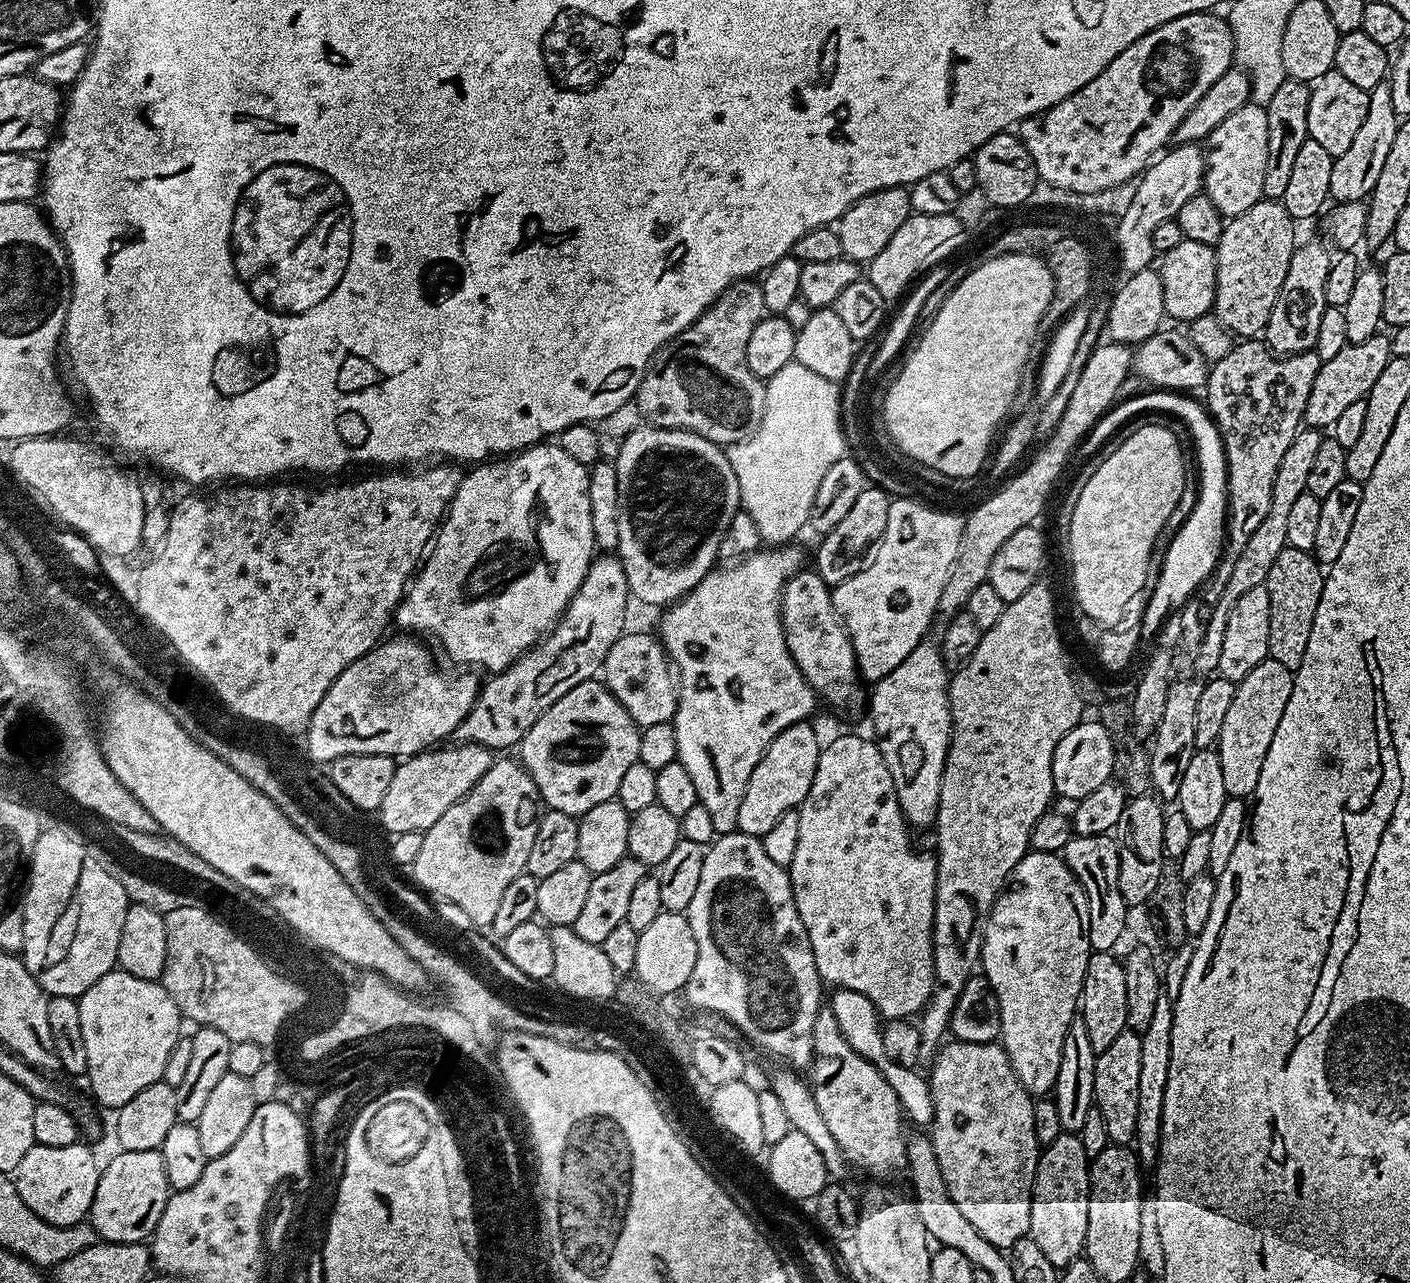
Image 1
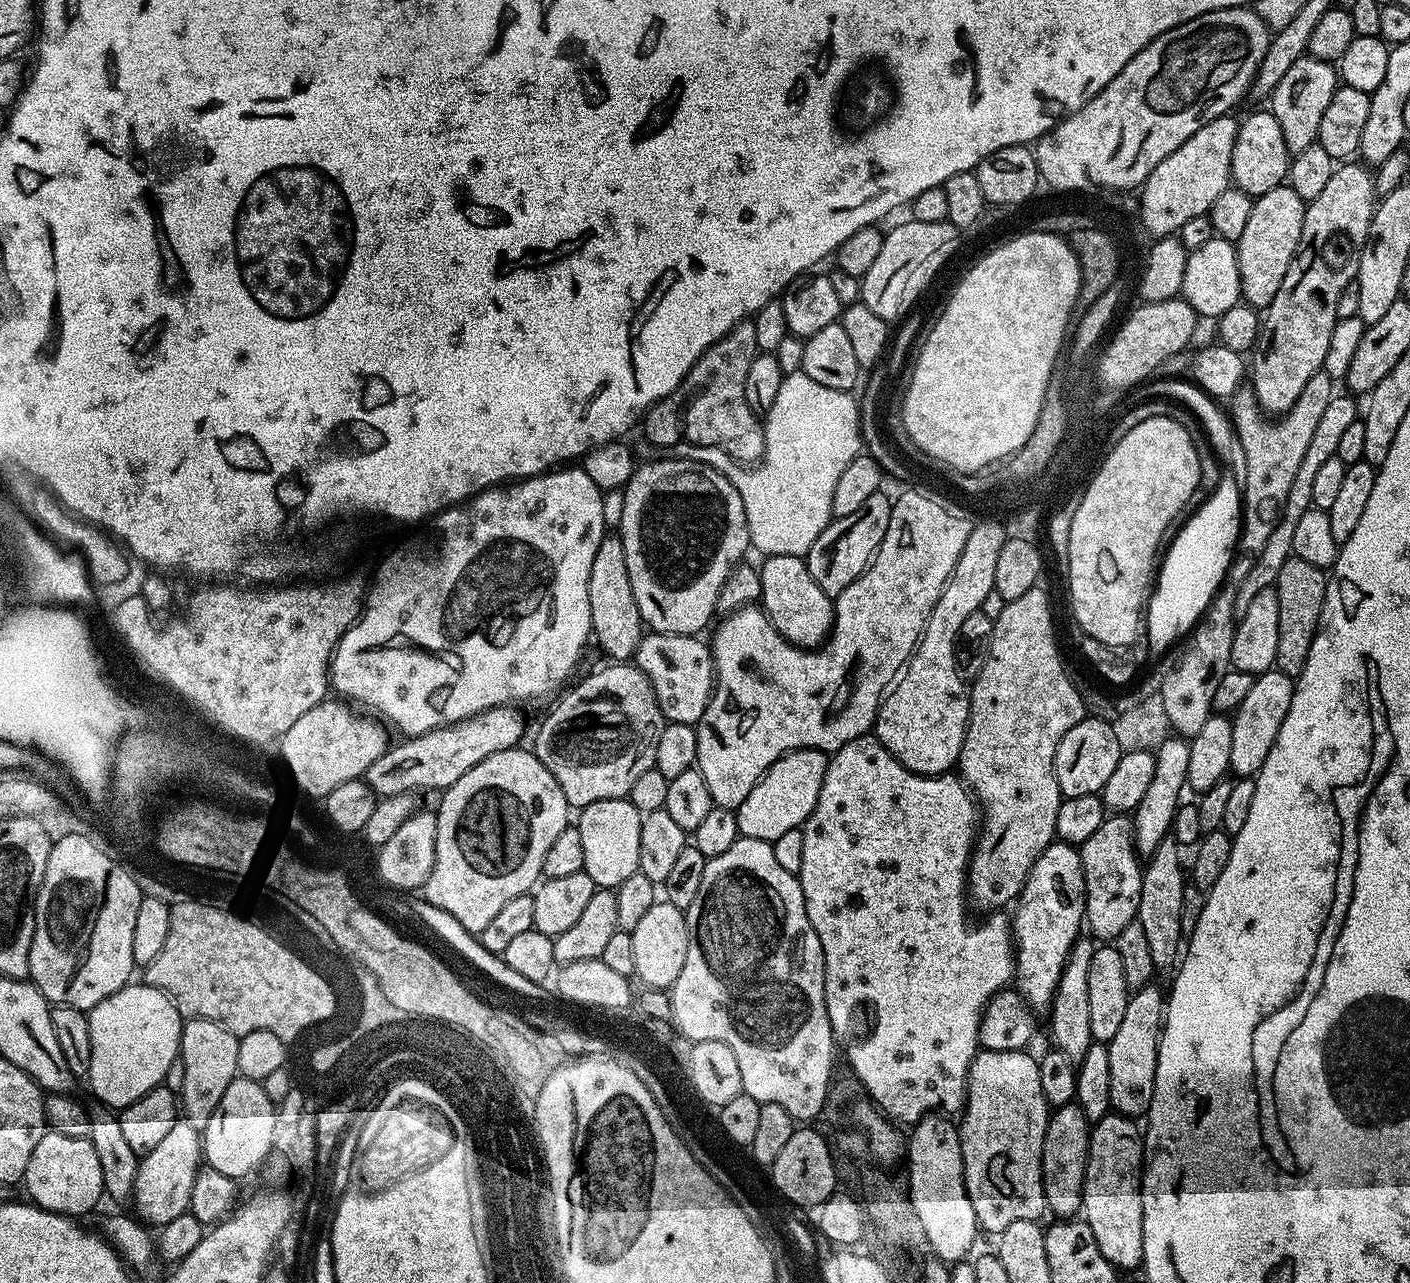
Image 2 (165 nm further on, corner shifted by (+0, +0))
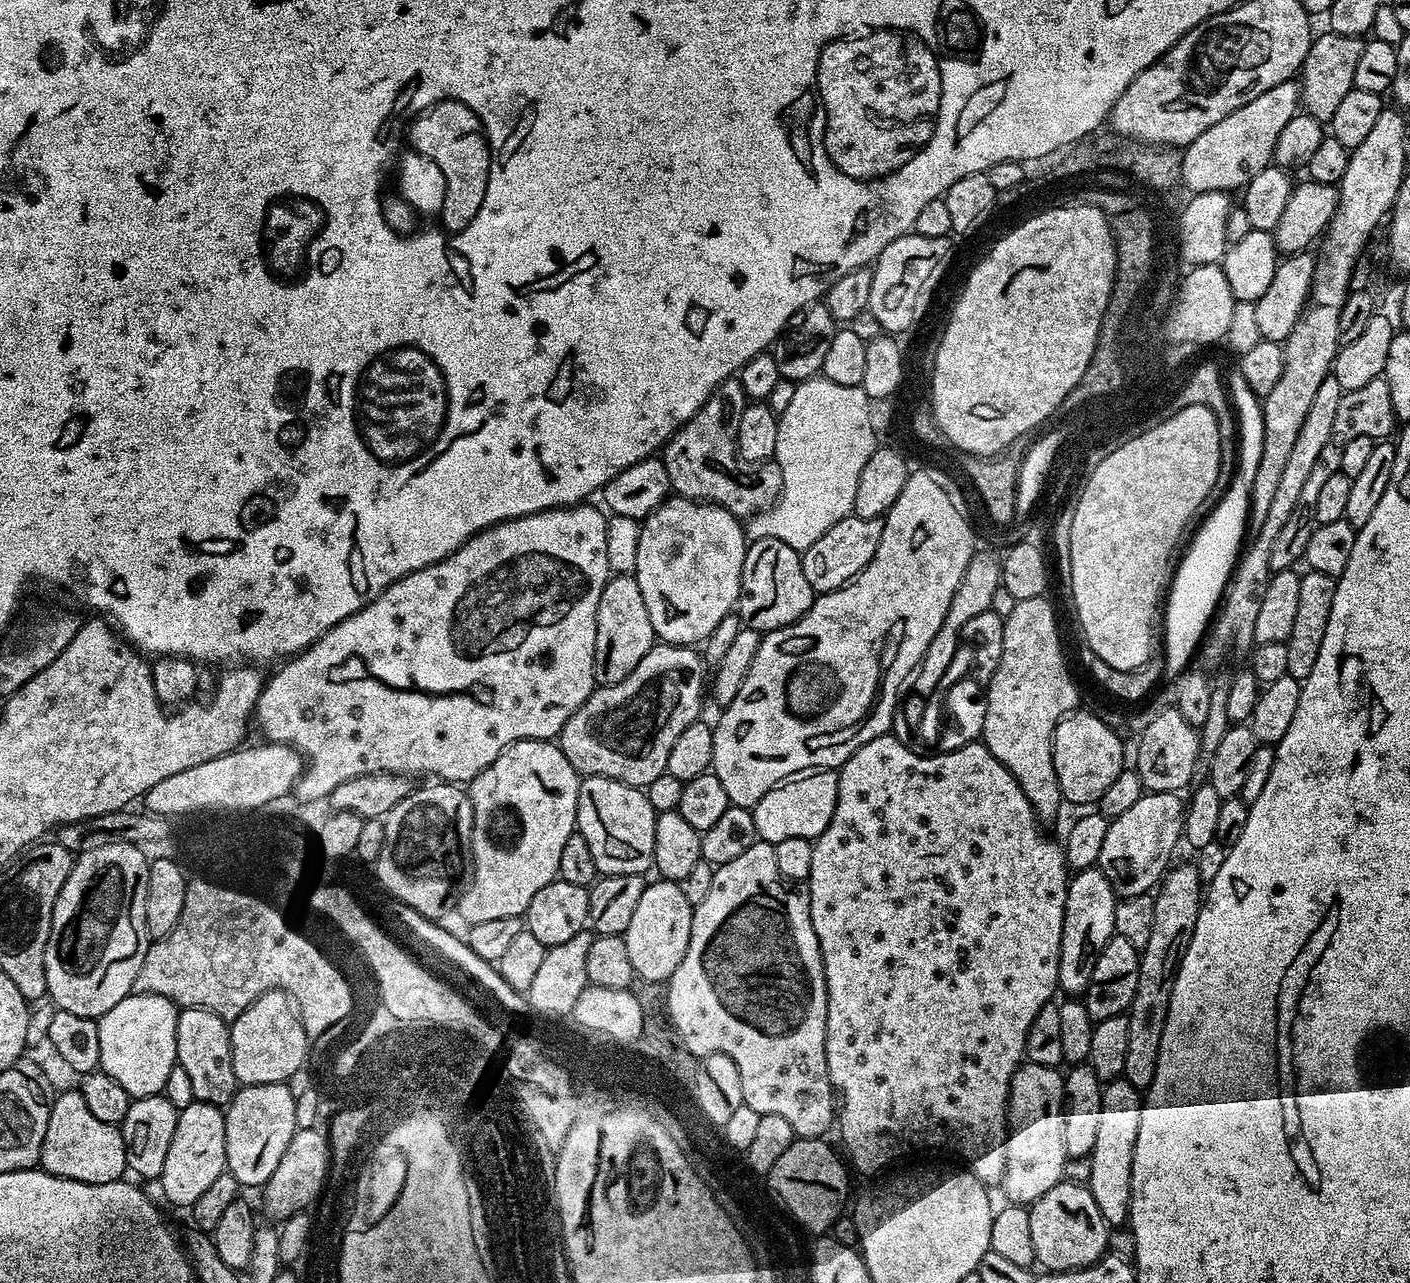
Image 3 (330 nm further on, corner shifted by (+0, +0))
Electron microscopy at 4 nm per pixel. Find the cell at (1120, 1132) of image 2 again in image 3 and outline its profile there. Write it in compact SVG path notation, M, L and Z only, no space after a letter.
M1126 1079L1110 1080L1102 1088L1102 1108L1098 1114L1098 1135L1094 1142L1088 1164L1087 1188L1094 1194L1094 1202L1098 1202L1098 1210L1102 1210L1102 1218L1109 1226L1125 1223L1128 1220L1128 1203L1132 1197L1132 1163L1134 1162L1134 1146L1138 1142L1138 1122L1142 1122L1141 1089L1130 1086Z

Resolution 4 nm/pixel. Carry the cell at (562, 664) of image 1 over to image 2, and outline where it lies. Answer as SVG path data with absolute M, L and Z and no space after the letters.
M513 705L494 707L460 723L447 724L445 728L435 728L421 736L401 739L401 744L393 743L382 758L368 768L366 783L380 798L403 792L420 794L423 788L449 788L478 762L494 753L517 747L523 741L524 718L521 712Z

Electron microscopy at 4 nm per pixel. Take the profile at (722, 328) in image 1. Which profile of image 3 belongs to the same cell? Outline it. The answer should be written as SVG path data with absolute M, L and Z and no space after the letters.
M739 379L724 380L710 394L710 398L686 423L678 429L662 449L666 474L677 496L697 502L711 502L730 510L738 518L751 518L757 512L771 508L780 498L782 470L775 462L764 462L743 472L736 451L738 418L746 395Z

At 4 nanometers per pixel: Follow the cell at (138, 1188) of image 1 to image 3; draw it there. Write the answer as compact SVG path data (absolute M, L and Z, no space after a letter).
M194 1102L190 1106L179 1109L176 1118L176 1129L174 1130L174 1142L170 1142L170 1151L166 1153L166 1166L162 1166L162 1174L160 1175L158 1181L158 1187L164 1191L164 1196L172 1204L177 1204L178 1207L184 1208L184 1210L191 1209L194 1202L198 1202L198 1198L202 1198L202 1194L206 1194L206 1190L210 1190L210 1185L218 1179L218 1177L223 1174L226 1170L226 1126L224 1125L224 1112L221 1111L217 1105L214 1104L201 1104L199 1102Z

